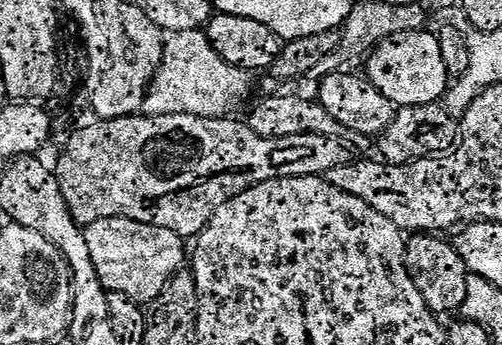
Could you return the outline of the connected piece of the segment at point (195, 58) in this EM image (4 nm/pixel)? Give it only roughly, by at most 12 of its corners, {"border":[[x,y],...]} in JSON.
{"border":[[203,30],[171,34],[144,102],[149,116],[222,117],[245,72]]}

